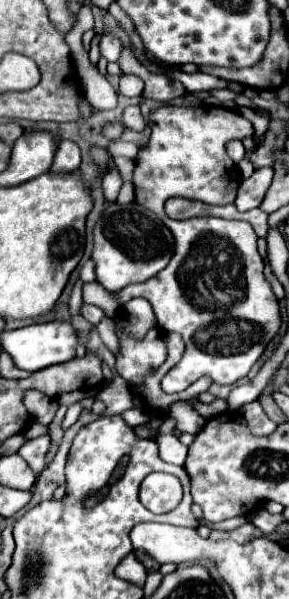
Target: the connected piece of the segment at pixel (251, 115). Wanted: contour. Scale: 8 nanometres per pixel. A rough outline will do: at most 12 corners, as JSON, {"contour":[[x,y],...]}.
{"contour":[[249,107],[239,112],[255,130],[254,138],[267,131],[270,114],[261,114]]}

